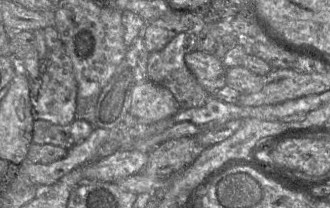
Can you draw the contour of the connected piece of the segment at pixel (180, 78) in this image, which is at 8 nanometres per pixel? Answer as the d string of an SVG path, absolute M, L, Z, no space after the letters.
M192 32L180 33L162 50L152 52L147 63L148 80L154 84L163 86L170 90L177 100L180 109L199 108L204 106L209 98L214 97L207 93L198 83L196 77L188 69L185 57L198 50L201 37Z

